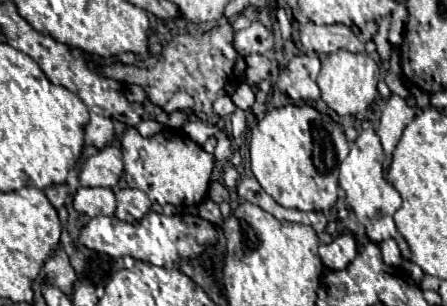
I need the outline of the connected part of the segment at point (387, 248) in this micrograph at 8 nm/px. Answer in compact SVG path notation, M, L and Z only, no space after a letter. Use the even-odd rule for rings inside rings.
M386 239L380 243L380 251L382 251L382 257L384 257L384 263L386 265L402 265L402 253L398 249L398 243L394 239Z

